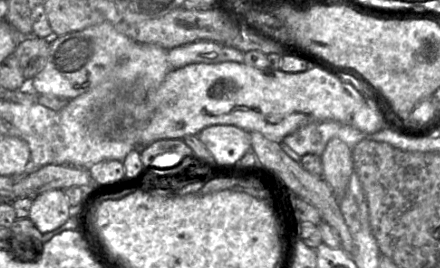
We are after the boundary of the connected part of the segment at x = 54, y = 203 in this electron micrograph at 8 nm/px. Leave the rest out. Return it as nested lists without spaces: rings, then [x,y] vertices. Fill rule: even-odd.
[[[49,190],[32,200],[28,218],[42,234],[58,229],[72,215],[72,208],[63,190]]]

